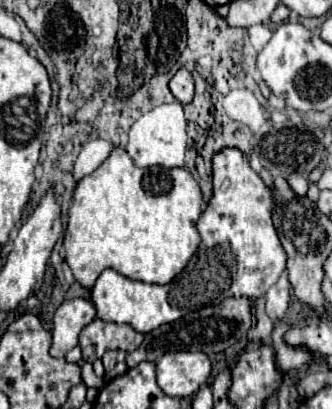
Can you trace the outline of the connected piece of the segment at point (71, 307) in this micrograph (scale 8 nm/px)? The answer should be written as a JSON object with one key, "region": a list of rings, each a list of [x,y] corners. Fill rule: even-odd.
{"region":[[[68,299],[64,301],[54,315],[52,331],[52,357],[64,357],[70,349],[78,345],[80,331],[96,319],[96,309],[86,299]]]}

